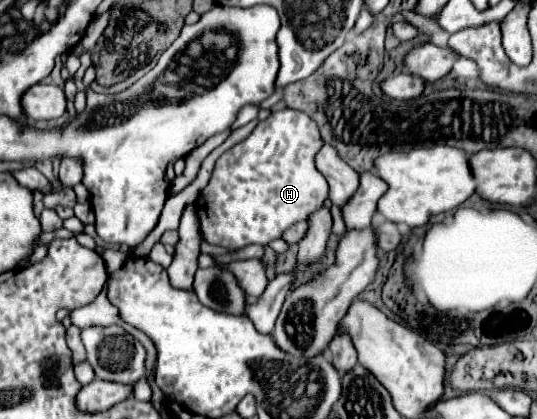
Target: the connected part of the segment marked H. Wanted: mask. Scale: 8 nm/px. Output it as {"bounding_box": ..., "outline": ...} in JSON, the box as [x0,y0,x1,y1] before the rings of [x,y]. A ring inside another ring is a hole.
{"bounding_box":[194,108,328,250],"outline":[[[292,108],[272,112],[246,140],[238,142],[218,158],[208,186],[194,202],[202,238],[212,246],[240,250],[248,244],[268,244],[270,240],[280,238],[282,232],[290,228],[290,224],[306,220],[306,216],[316,212],[318,206],[322,206],[328,198],[328,184],[314,168],[314,156],[322,144],[324,142],[320,138],[318,126],[306,112]]]}

